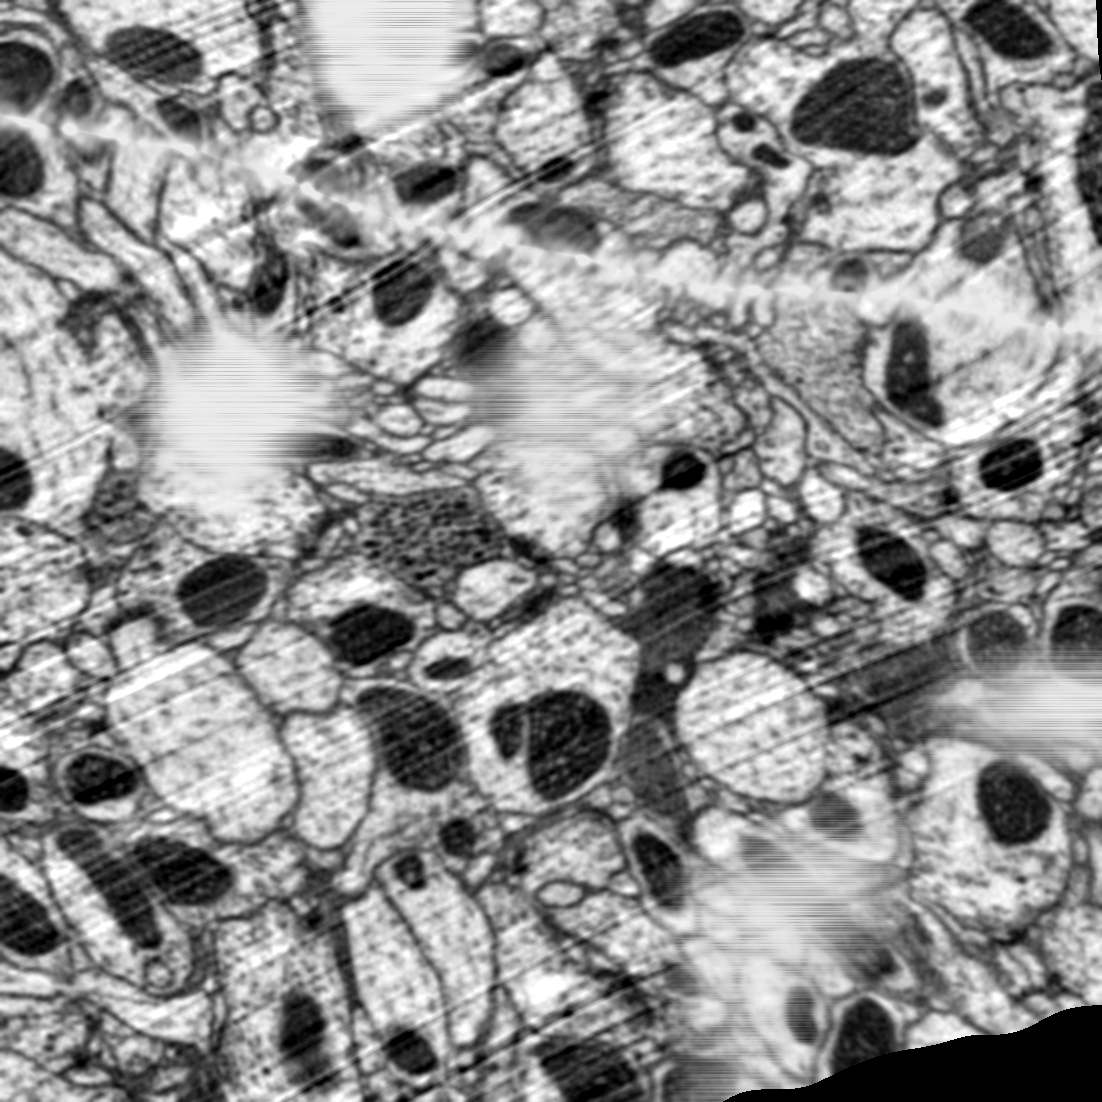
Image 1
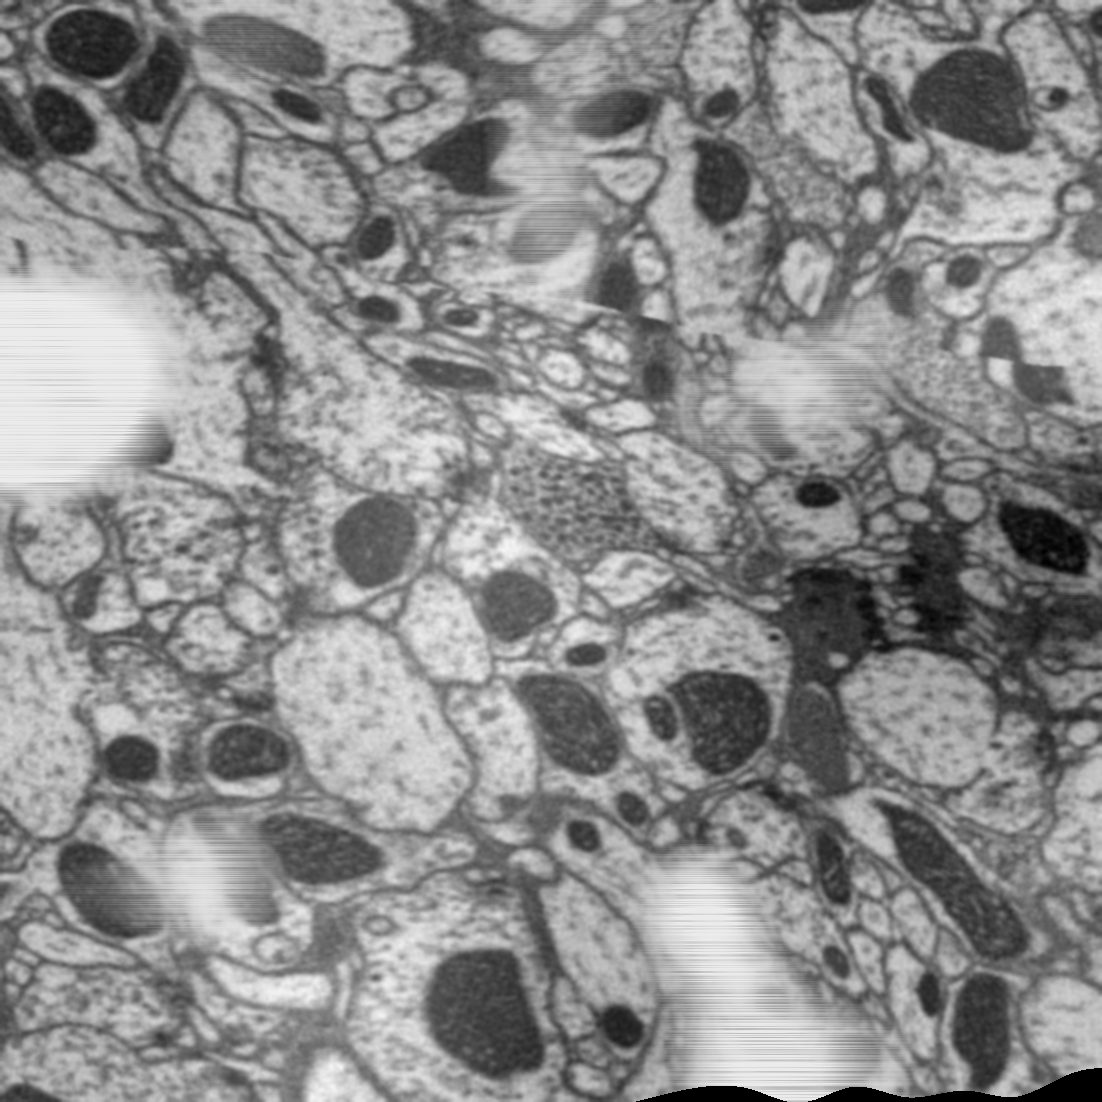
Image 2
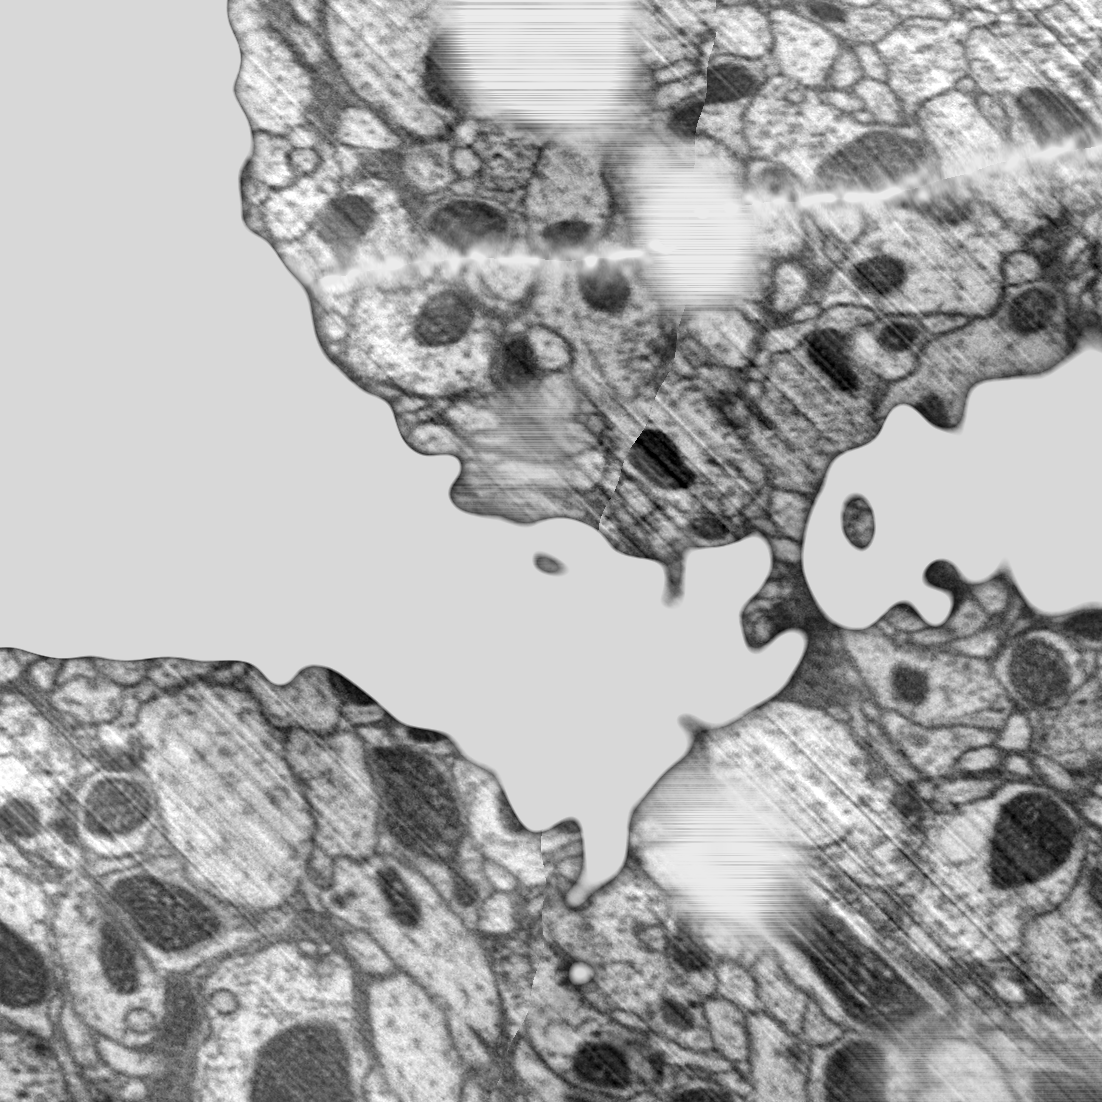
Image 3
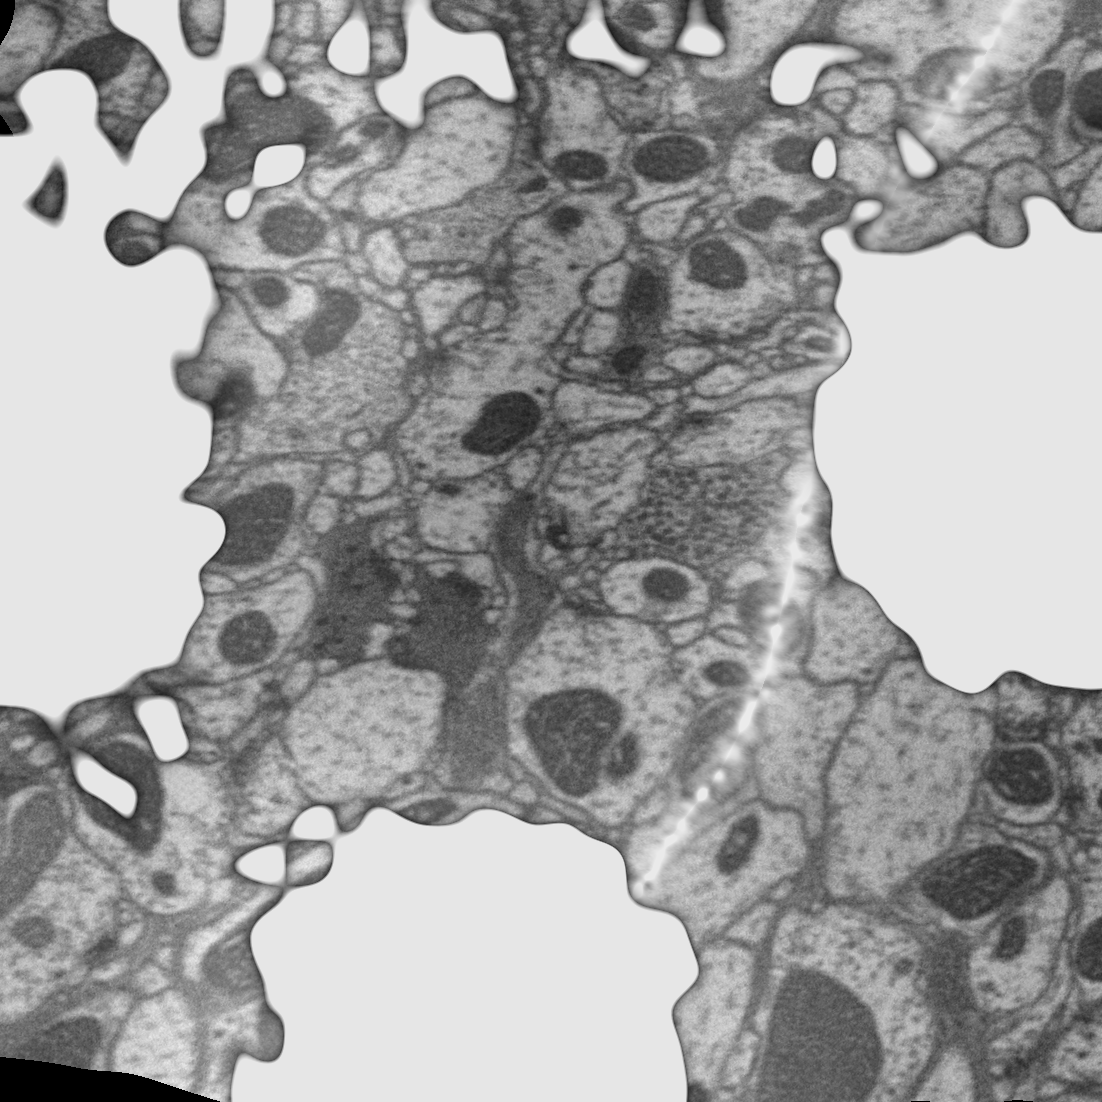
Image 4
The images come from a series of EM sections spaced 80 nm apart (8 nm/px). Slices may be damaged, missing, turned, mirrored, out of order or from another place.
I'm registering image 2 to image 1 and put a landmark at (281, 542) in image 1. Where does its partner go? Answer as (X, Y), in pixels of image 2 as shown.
(432, 479)

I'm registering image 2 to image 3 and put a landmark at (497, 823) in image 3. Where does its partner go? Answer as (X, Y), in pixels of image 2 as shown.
(648, 739)

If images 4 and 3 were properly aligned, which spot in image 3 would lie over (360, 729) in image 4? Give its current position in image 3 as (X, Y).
(788, 774)

